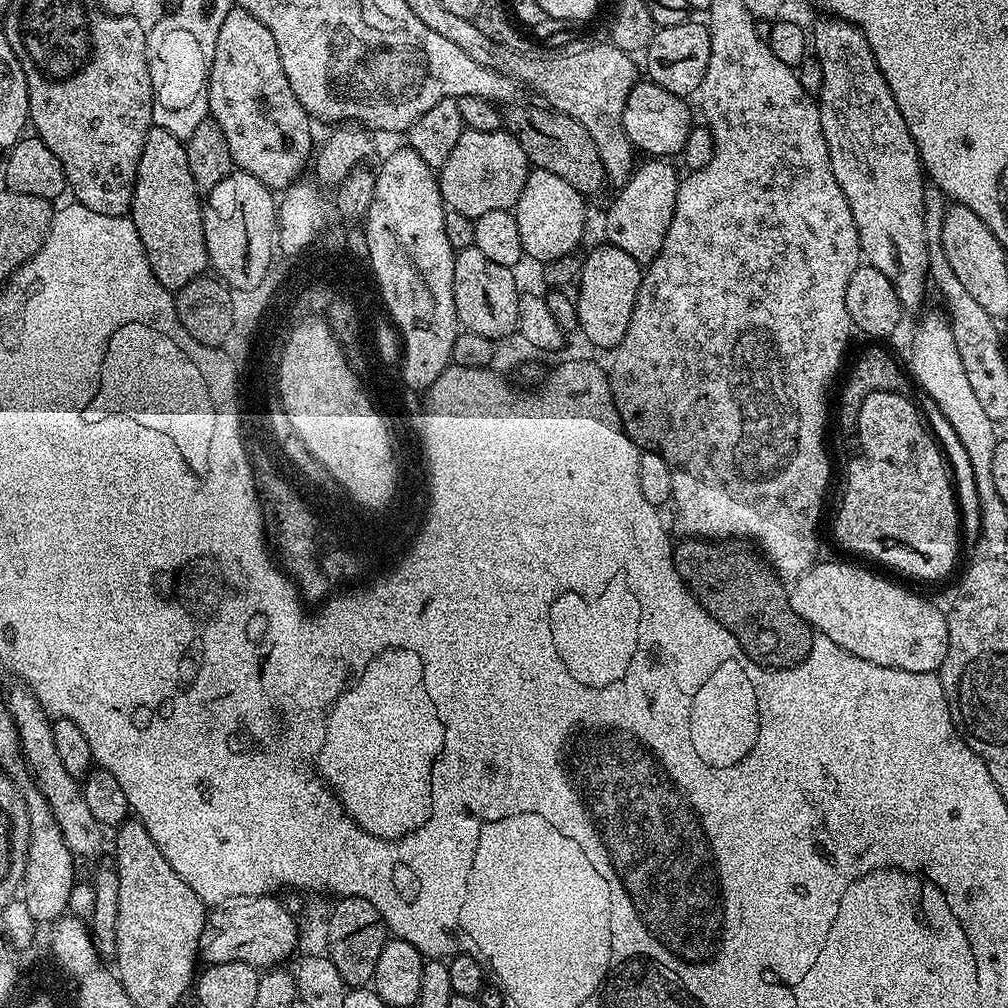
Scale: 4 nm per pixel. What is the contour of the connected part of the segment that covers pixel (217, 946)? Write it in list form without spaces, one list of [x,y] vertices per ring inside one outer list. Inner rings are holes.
[[[270,894],[245,897],[242,901],[215,907],[201,940],[201,959],[208,964],[246,962],[258,970],[277,967],[296,948],[297,919],[286,909],[285,903]]]

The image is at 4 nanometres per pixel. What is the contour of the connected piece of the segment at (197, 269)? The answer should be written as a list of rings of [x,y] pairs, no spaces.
[[[155,126],[146,134],[142,146],[142,158],[138,162],[136,171],[136,189],[132,195],[130,218],[138,230],[138,238],[142,238],[142,246],[146,250],[150,270],[154,270],[154,278],[158,278],[158,282],[162,282],[162,286],[169,292],[175,294],[179,288],[186,286],[186,282],[209,271],[202,196],[194,182],[194,174],[190,174],[190,162],[186,158],[184,144],[174,134]]]

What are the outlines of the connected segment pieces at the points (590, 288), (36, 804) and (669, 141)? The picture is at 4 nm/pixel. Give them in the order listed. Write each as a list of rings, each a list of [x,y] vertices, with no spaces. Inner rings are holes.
[[[607,242],[601,244],[601,248],[596,248],[592,253],[587,253],[583,257],[584,265],[578,279],[580,289],[577,290],[576,294],[574,293],[574,303],[577,310],[579,331],[584,332],[585,338],[596,348],[615,350],[622,342],[622,338],[626,334],[626,328],[630,326],[630,316],[634,314],[634,304],[640,289],[642,265],[626,254],[626,251],[620,250]]]
[[[34,786],[23,789],[24,801],[30,822],[28,834],[28,861],[24,867],[22,900],[37,925],[51,925],[69,911],[68,899],[71,890],[78,883],[76,864],[72,851],[58,830],[58,822],[46,802],[46,798]],[[76,863],[76,864],[75,864]],[[24,892],[24,894],[23,894]]]
[[[644,78],[637,82],[622,110],[622,126],[633,149],[637,153],[645,152],[644,156],[648,158],[672,158],[675,152],[676,155],[683,153],[686,138],[694,126],[688,103],[685,97],[670,94],[670,90],[652,83],[651,79]]]

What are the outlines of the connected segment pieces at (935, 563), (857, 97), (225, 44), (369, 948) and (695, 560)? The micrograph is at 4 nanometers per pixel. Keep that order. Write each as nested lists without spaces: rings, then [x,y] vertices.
[[[875,392],[862,402],[862,410],[858,414],[856,431],[860,448],[864,451],[864,456],[856,456],[852,460],[852,465],[848,468],[848,485],[844,488],[844,501],[840,504],[840,513],[836,516],[836,536],[852,552],[861,552],[864,556],[869,556],[872,560],[877,560],[880,564],[885,564],[888,568],[897,568],[900,572],[905,572],[908,576],[917,576],[920,580],[940,580],[956,564],[956,555],[962,551],[961,518],[957,507],[956,493],[953,487],[953,478],[950,475],[949,467],[945,461],[944,453],[933,434],[926,427],[922,419],[922,412],[915,403],[907,400],[904,392]]]
[[[823,19],[810,28],[810,48],[822,66],[818,103],[834,178],[838,178],[838,186],[842,186],[850,214],[854,214],[854,226],[858,230],[861,249],[885,248],[882,267],[898,294],[901,309],[905,313],[919,313],[920,303],[924,300],[924,284],[926,286],[929,279],[926,230],[923,224],[926,173],[914,146],[914,138],[910,138],[906,118],[902,118],[902,110],[898,110],[898,102],[894,102],[894,94],[890,86],[886,86],[882,70],[878,70],[874,50],[870,50],[870,42],[866,42],[862,30],[847,20]]]
[[[235,6],[218,30],[208,79],[208,111],[222,126],[233,165],[239,171],[254,174],[258,182],[273,190],[287,190],[301,179],[300,171],[314,152],[313,121],[290,90],[270,30],[254,14]]]
[[[341,897],[336,904],[326,930],[326,954],[337,967],[344,984],[351,988],[367,987],[373,978],[382,946],[387,944],[387,928],[377,907],[366,898]]]
[[[684,538],[679,542],[672,561],[682,582],[694,599],[738,638],[742,650],[752,661],[765,668],[792,668],[808,657],[813,629],[794,614],[785,581],[759,551],[731,539]]]

